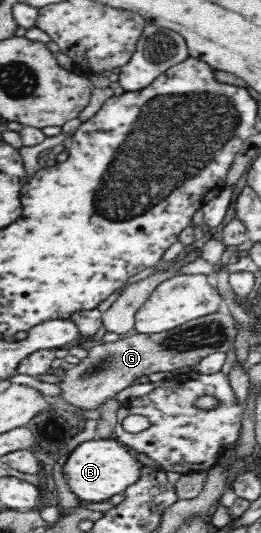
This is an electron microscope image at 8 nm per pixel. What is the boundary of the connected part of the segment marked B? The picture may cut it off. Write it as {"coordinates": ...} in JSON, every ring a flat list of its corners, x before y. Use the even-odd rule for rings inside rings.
{"coordinates":[[95,438,79,444,71,452,63,468,64,477,71,492,76,494,78,500,83,503,104,502,112,496,124,492,131,484,134,484,141,475,141,464,134,458,125,445,120,445,116,438,102,440]]}

